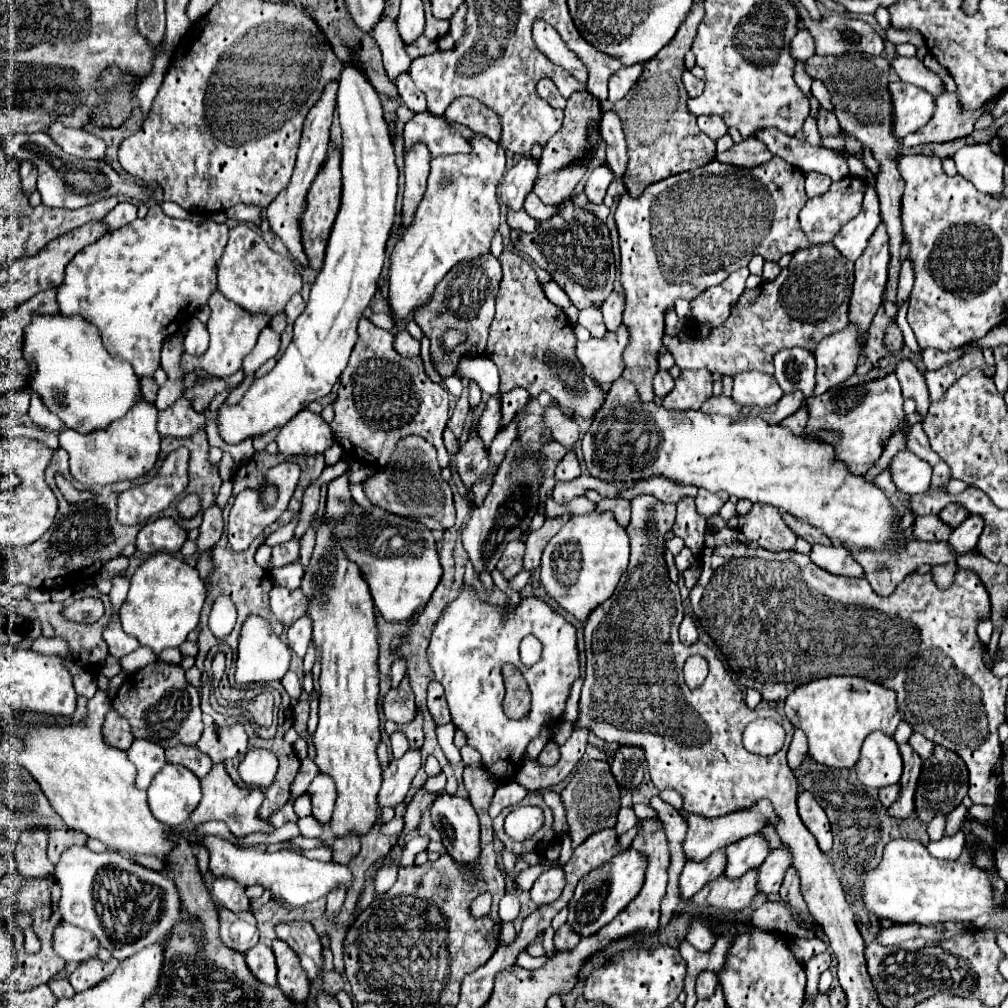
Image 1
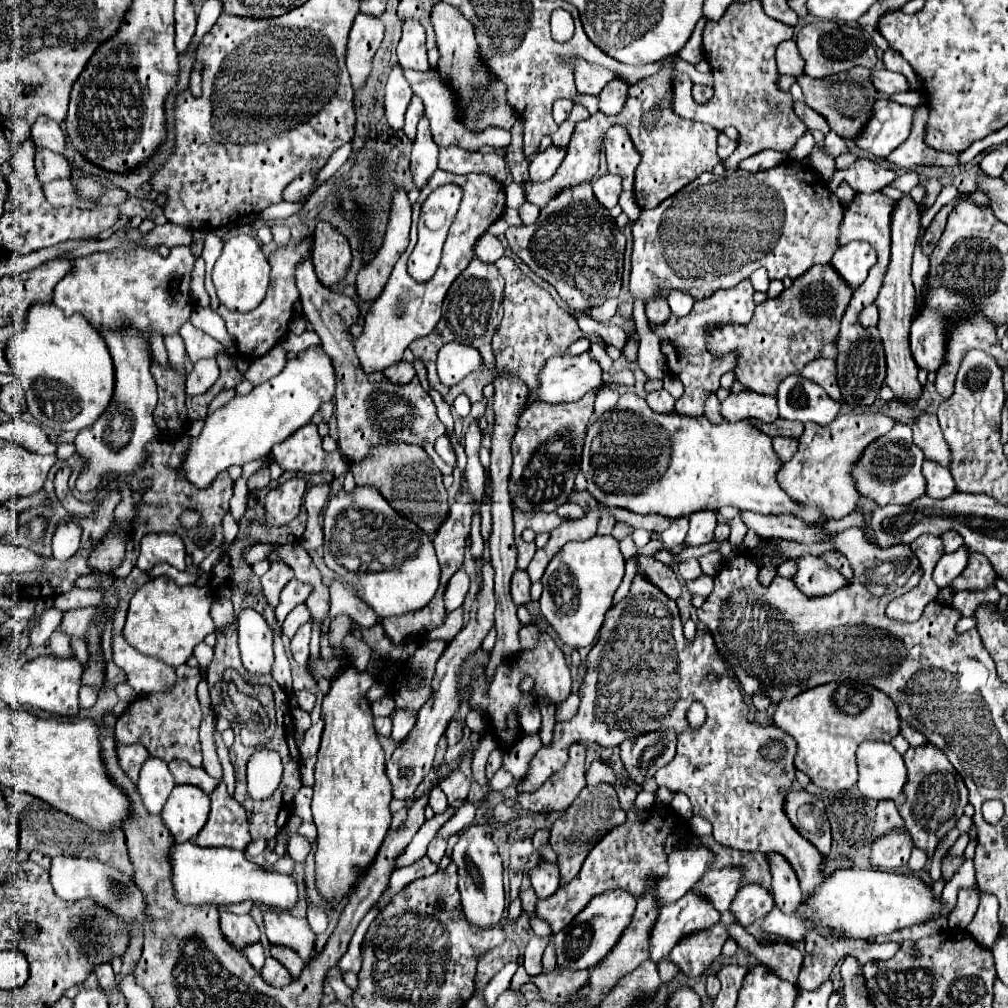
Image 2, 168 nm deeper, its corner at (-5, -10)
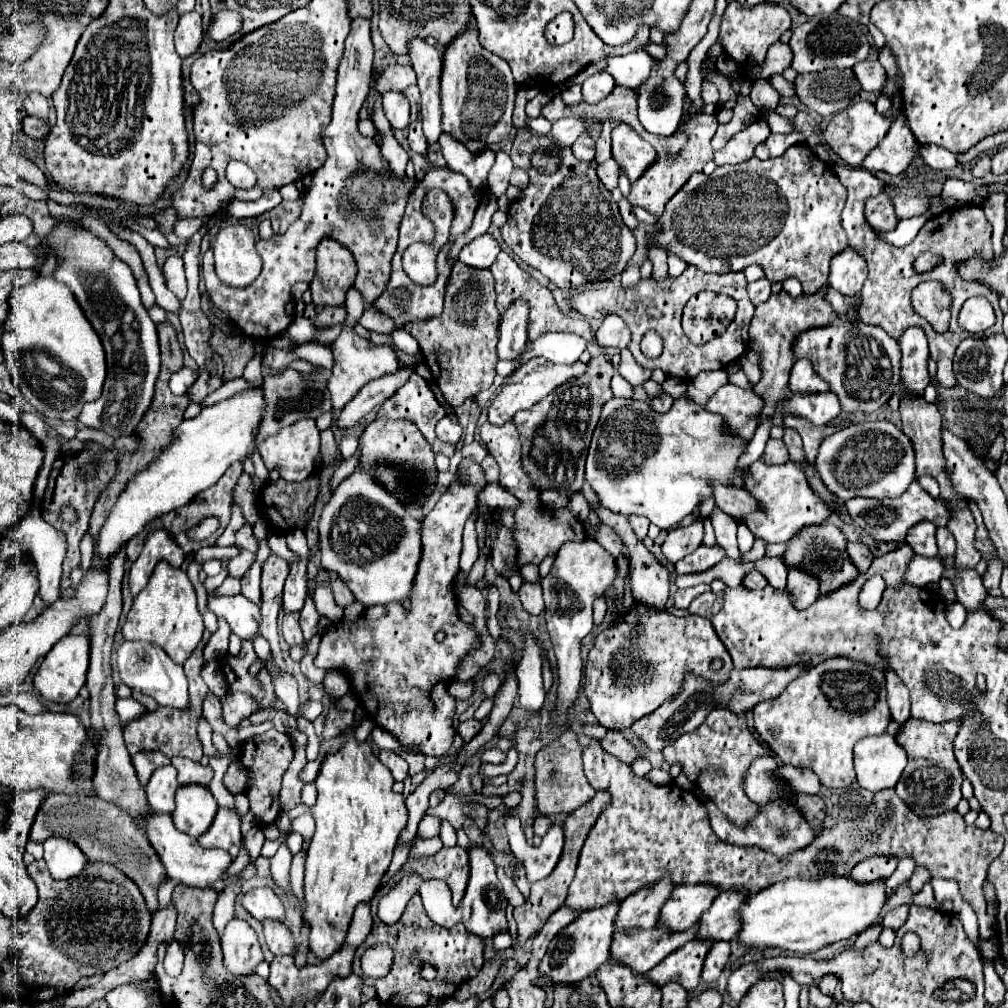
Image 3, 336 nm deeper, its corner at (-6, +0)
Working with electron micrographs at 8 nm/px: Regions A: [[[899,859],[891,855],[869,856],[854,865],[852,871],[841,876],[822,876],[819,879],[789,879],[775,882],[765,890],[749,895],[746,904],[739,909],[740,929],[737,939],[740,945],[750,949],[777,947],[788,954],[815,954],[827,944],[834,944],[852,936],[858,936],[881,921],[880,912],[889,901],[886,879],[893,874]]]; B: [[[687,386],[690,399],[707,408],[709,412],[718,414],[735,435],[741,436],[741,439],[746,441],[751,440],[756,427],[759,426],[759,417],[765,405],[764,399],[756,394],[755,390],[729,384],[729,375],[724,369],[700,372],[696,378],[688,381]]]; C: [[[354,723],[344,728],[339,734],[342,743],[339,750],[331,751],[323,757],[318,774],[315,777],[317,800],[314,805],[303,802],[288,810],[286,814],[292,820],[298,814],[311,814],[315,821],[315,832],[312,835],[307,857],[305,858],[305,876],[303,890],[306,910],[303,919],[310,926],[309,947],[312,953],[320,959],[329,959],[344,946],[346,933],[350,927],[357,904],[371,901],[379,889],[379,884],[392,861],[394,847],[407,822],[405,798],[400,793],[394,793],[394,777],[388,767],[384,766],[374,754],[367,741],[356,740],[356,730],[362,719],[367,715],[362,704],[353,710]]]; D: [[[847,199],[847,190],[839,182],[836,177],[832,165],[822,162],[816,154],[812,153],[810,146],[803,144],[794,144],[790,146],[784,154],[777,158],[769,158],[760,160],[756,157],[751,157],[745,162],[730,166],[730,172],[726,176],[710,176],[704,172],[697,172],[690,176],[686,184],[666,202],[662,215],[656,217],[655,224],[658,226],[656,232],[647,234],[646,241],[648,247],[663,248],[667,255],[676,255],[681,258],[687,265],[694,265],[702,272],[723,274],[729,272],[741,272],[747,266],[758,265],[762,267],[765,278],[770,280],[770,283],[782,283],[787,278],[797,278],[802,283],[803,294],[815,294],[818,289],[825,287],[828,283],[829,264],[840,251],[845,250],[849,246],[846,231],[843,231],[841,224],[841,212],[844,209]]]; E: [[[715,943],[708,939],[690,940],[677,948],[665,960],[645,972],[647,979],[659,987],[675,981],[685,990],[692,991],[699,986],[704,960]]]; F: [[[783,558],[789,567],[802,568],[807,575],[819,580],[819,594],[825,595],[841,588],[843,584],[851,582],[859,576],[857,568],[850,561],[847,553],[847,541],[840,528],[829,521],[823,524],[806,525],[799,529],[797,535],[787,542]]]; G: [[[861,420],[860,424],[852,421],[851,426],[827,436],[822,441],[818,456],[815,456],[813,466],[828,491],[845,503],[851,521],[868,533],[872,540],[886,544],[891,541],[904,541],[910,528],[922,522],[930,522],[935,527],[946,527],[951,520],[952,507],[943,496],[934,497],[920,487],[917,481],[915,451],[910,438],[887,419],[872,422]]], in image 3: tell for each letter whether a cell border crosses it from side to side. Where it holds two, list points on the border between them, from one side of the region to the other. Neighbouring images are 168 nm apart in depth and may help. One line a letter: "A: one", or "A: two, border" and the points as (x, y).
A: two, border (848, 874), (852, 879), (859, 882), (885, 879)
B: two, border (728, 383), (726, 382), (722, 385), (707, 400), (705, 406)
C: one
D: one
E: one
F: one
G: two, border (916, 481), (899, 496), (885, 497), (883, 499), (857, 496), (851, 497), (845, 503)

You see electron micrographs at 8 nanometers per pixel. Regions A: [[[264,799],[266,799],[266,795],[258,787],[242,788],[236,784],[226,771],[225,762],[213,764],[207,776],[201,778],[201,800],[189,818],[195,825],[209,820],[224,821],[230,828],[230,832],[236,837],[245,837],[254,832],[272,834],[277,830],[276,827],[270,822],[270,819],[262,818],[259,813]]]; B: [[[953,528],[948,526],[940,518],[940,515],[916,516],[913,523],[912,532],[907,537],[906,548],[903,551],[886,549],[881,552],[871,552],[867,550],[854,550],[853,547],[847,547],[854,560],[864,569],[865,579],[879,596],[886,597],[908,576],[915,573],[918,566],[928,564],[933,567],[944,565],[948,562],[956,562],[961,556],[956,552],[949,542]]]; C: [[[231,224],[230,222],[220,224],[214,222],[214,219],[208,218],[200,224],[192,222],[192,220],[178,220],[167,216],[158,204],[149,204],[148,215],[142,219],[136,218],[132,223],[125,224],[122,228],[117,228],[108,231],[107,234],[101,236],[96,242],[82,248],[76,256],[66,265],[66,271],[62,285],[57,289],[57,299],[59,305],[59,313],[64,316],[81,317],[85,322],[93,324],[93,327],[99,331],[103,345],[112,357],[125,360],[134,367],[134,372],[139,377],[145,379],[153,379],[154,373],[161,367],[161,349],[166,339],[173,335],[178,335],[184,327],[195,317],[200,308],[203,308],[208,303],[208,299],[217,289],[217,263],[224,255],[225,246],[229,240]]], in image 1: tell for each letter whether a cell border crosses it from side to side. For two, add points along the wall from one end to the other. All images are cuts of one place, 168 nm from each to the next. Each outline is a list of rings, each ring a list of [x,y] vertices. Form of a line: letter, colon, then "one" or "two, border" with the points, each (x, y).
A: one
B: two, border (911, 534), (925, 541), (941, 539), (948, 541)
C: one

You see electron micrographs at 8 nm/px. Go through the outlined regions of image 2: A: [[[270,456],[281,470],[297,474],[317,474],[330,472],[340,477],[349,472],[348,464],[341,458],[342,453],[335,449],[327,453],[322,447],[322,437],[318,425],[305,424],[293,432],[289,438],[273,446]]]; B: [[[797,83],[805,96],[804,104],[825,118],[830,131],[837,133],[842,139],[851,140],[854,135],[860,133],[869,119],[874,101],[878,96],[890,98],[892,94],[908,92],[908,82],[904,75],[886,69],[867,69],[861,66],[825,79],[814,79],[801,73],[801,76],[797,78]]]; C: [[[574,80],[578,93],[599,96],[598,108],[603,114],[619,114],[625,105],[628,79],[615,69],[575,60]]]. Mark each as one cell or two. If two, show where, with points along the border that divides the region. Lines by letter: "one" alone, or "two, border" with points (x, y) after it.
A: one
B: two, border (872, 69), (869, 80), (879, 95)
C: two, border (627, 83), (619, 79), (612, 79), (598, 92), (598, 95)

